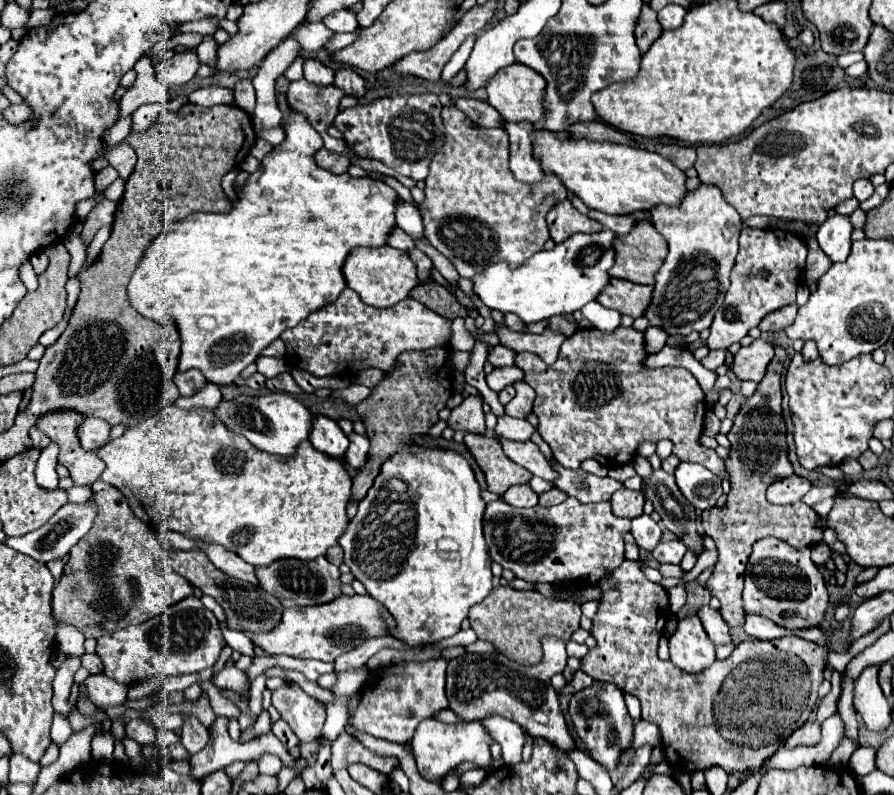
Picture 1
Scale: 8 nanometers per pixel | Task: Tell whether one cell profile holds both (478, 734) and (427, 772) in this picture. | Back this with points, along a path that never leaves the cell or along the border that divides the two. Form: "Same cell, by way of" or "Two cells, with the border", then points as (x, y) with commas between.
Same cell, by way of (437, 767)

